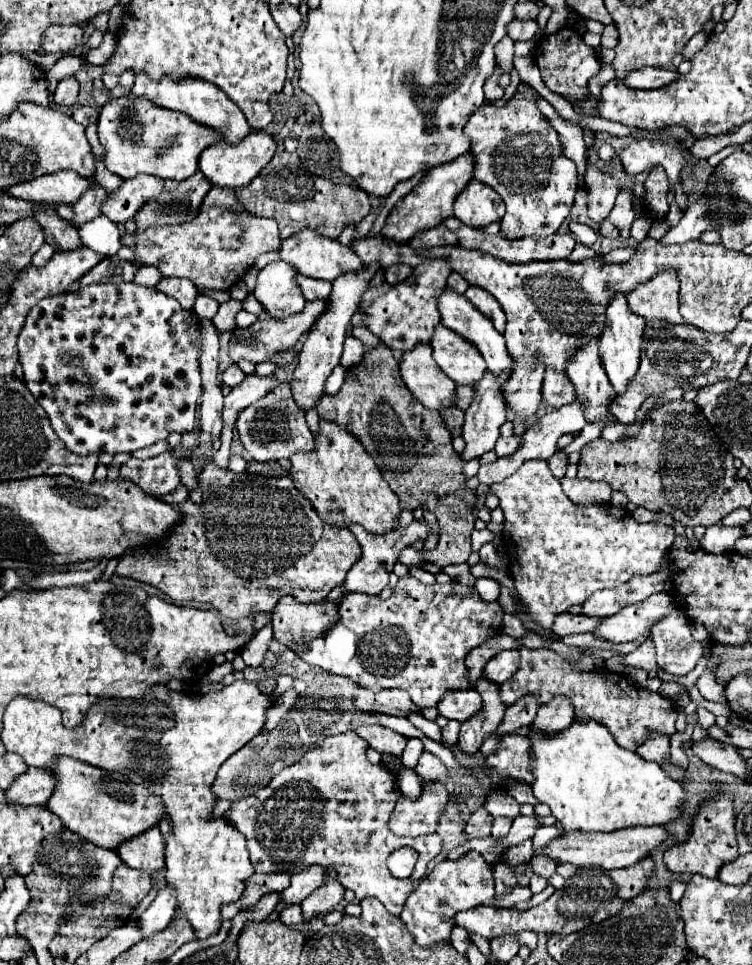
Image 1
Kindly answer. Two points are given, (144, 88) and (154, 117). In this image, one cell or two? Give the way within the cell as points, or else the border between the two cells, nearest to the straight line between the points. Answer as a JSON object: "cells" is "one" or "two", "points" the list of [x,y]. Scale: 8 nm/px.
{"cells":"two","points":[[129,96],[129,98],[147,99],[151,104],[159,108],[182,112],[189,116],[191,120],[220,133],[220,141]]}

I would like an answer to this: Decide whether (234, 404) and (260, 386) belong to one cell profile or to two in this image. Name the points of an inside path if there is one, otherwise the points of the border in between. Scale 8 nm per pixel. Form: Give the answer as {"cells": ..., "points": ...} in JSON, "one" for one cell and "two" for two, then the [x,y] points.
{"cells":"one","points":[[247,395]]}

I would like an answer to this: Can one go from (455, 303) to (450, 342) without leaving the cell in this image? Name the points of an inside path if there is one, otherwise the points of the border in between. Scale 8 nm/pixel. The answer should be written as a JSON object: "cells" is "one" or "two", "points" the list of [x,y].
{"cells":"two","points":[[441,323],[445,328],[453,330],[453,332],[456,332],[475,346],[486,362],[486,371]]}

